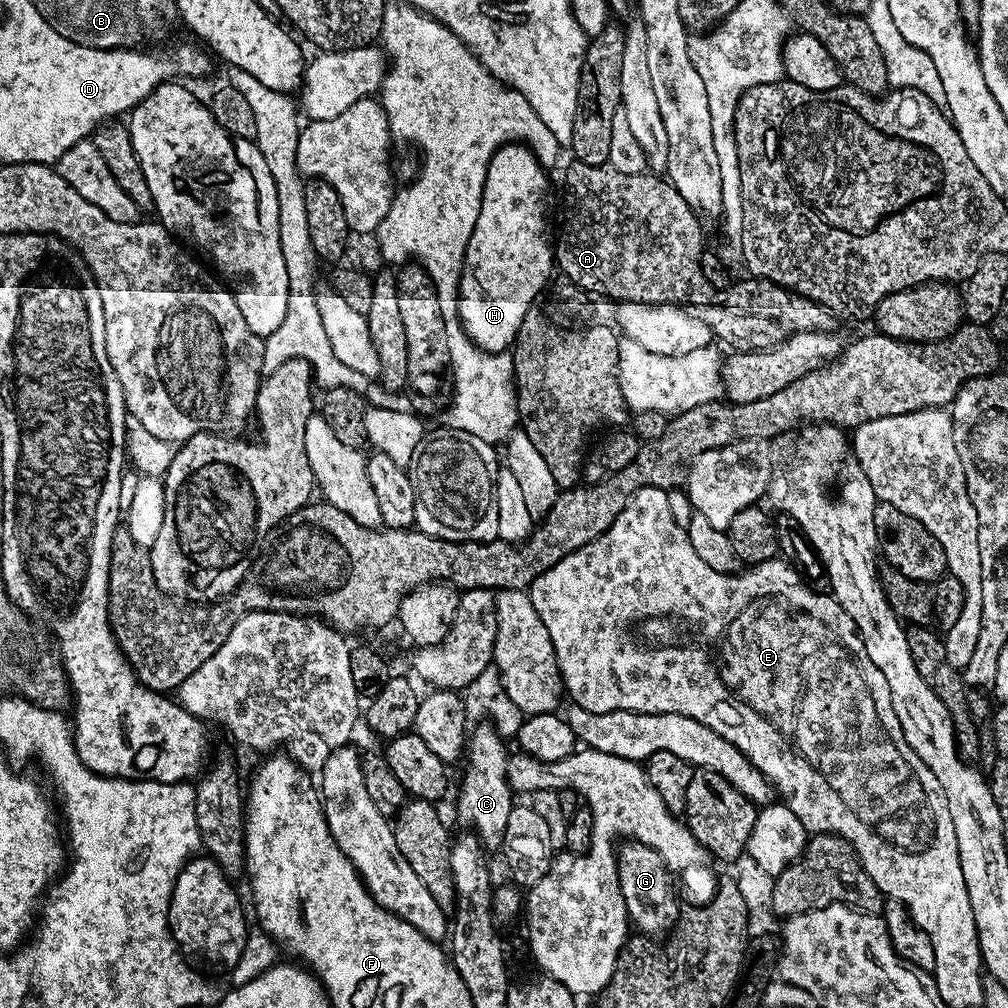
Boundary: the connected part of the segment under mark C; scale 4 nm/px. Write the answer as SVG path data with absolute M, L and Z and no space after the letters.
M490 722L479 723L473 730L474 734L469 735L466 746L466 758L468 756L468 768L460 786L460 794L458 796L458 804L456 812L459 820L464 824L463 827L471 828L479 836L481 843L485 847L496 848L501 847L504 843L506 825L510 817L511 810L515 807L514 791L511 789L507 778L507 764L509 759L509 749L506 750L505 739L499 735L497 729Z

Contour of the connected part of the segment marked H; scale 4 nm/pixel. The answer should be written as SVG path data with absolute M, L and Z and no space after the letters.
M519 142L503 144L492 156L492 162L488 167L478 222L474 226L474 234L470 234L470 242L464 255L464 270L460 274L460 294L458 297L459 325L464 329L464 333L484 352L507 352L515 345L516 335L520 332L526 314L537 303L536 295L543 290L548 275L554 272L554 244L551 239L548 241L548 216L544 213L544 195L548 192L548 176L544 172L547 172L545 165L541 164L539 158L532 153L532 149L527 144Z

